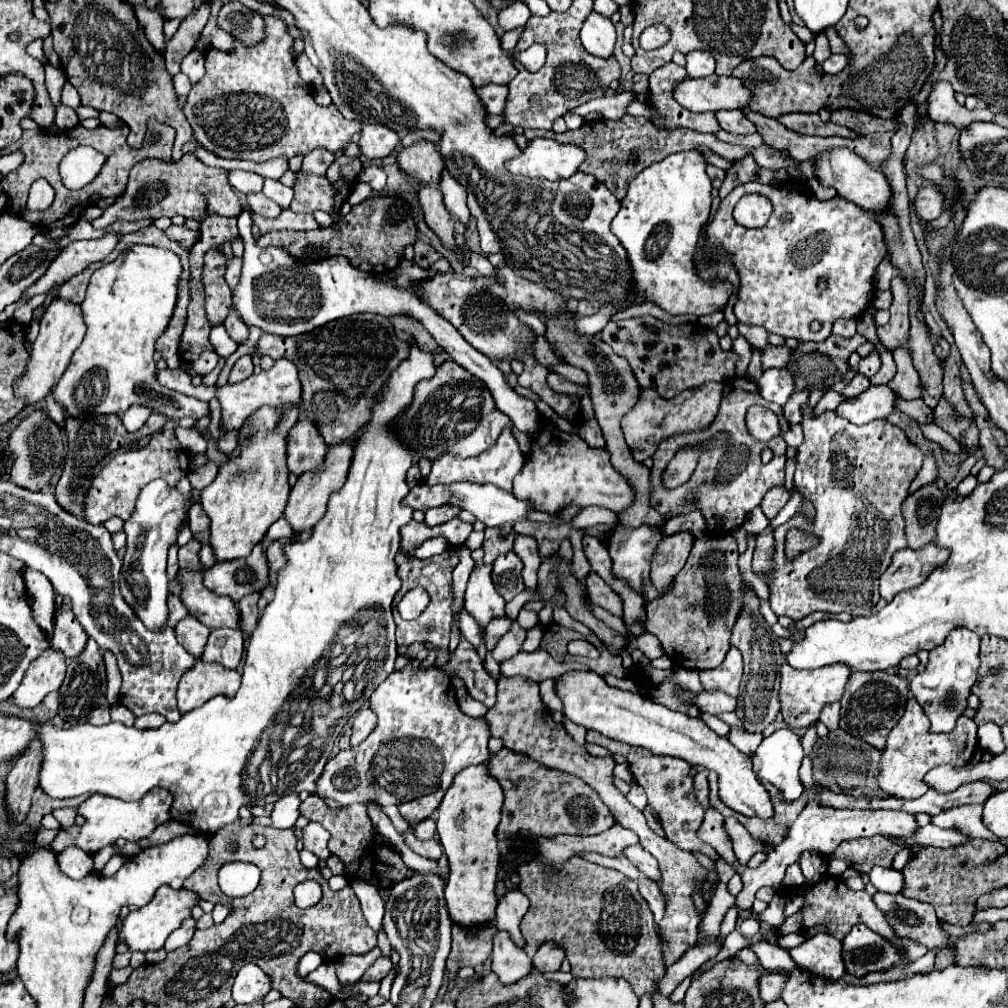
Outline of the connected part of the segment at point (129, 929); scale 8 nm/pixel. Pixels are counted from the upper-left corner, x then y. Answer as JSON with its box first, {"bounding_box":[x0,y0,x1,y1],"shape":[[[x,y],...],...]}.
{"bounding_box":[119,887,199,953],"shape":[[[161,887],[145,907],[129,911],[129,915],[121,923],[119,941],[123,941],[129,947],[129,951],[143,951],[143,953],[159,951],[165,945],[171,931],[175,931],[181,925],[181,921],[191,915],[191,907],[197,905],[197,901],[199,901],[199,895],[193,891],[187,891],[187,889],[175,891],[175,889]]]}

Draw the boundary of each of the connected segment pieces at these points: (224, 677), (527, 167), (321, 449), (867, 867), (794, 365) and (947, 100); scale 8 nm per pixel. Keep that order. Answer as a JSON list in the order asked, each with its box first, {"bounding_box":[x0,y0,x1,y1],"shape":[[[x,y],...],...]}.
[{"bounding_box":[177,659,241,713],"shape":[[[201,659],[195,661],[193,669],[189,669],[177,689],[177,707],[179,713],[193,711],[201,707],[205,701],[217,695],[233,697],[239,689],[241,675],[231,669],[223,669],[221,665],[205,665]]]},{"bounding_box":[507,139,583,179],"shape":[[[531,139],[521,155],[507,161],[513,175],[535,179],[567,179],[583,163],[583,151],[575,145],[561,145],[553,139]]]},{"bounding_box":[287,415,327,475],"shape":[[[301,415],[293,429],[287,433],[287,467],[299,475],[307,469],[315,469],[323,463],[327,445],[319,429]]]},{"bounding_box":[835,835,901,873],"shape":[[[877,835],[871,839],[855,839],[855,841],[843,841],[839,849],[835,851],[835,859],[843,859],[851,869],[869,873],[875,865],[891,867],[895,853],[901,851],[896,843],[890,840],[889,836]]]},{"bounding_box":[785,335,865,391],"shape":[[[831,335],[831,337],[827,337],[827,339],[821,341],[821,343],[811,343],[811,341],[799,343],[799,345],[793,349],[789,363],[785,365],[785,369],[789,369],[789,371],[793,373],[793,377],[795,377],[795,389],[799,389],[799,391],[803,391],[803,389],[815,391],[815,389],[831,389],[831,387],[833,387],[835,383],[839,383],[839,381],[849,383],[855,373],[853,373],[853,369],[849,367],[847,361],[849,361],[849,355],[851,355],[861,343],[865,343],[865,339],[863,339],[861,335],[855,335],[853,339],[843,339],[843,337],[839,337],[839,335]]]},{"bounding_box":[927,81,993,129],"shape":[[[933,81],[927,97],[927,113],[933,121],[947,121],[957,129],[965,129],[971,121],[993,121],[992,113],[986,107],[967,111],[955,101],[955,91],[947,81]]]}]

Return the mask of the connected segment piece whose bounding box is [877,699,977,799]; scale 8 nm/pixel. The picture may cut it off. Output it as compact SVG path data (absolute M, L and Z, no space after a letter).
M909 699L907 709L901 721L887 735L887 745L883 749L879 769L877 769L877 787L891 795L903 799L915 799L923 795L929 787L923 783L923 777L929 769L937 765L967 765L977 749L977 725L969 717L961 717L957 727L951 733L929 733L929 721L923 709L915 699Z

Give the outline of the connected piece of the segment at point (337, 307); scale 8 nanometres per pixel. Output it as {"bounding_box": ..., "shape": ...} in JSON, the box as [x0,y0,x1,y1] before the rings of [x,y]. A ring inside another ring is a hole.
{"bounding_box":[233,247,537,437],"shape":[[[253,247],[243,255],[243,269],[237,287],[233,289],[233,309],[249,327],[259,327],[265,333],[295,337],[301,333],[309,333],[325,323],[331,323],[341,317],[351,317],[355,313],[377,313],[385,317],[407,315],[417,319],[433,337],[451,353],[451,359],[481,379],[491,395],[495,397],[495,405],[507,417],[511,417],[517,429],[523,429],[531,437],[531,425],[535,425],[537,407],[533,401],[515,393],[503,373],[489,361],[489,357],[481,355],[473,349],[459,331],[447,323],[439,313],[435,313],[425,301],[421,301],[413,291],[401,289],[391,281],[381,281],[379,275],[361,271],[349,263],[347,257],[333,255],[327,259],[319,259],[313,263],[299,263],[287,249],[283,247]]]}

